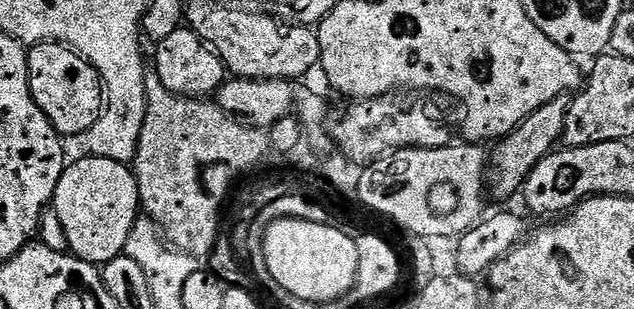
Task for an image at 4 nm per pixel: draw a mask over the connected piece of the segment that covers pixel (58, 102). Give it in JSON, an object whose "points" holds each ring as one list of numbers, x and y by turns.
{"points":[[39,42,28,51,28,56,29,91,35,104,43,108,58,134,83,136,99,120,103,109,103,87,95,68,60,42]]}

